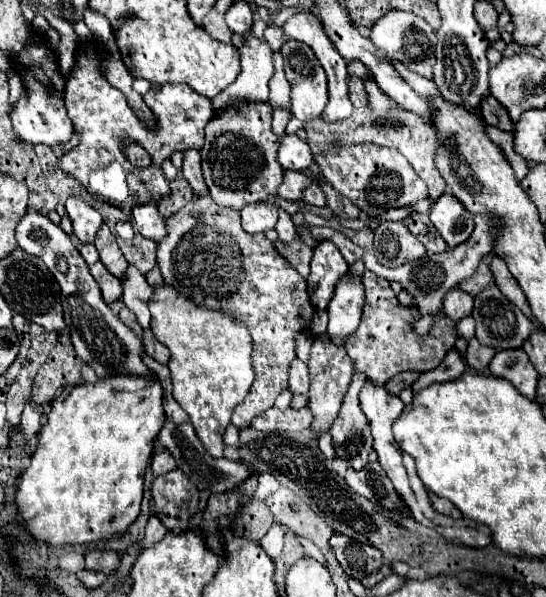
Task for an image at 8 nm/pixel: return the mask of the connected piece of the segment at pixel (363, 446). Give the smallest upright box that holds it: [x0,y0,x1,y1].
[329,373,373,457]

